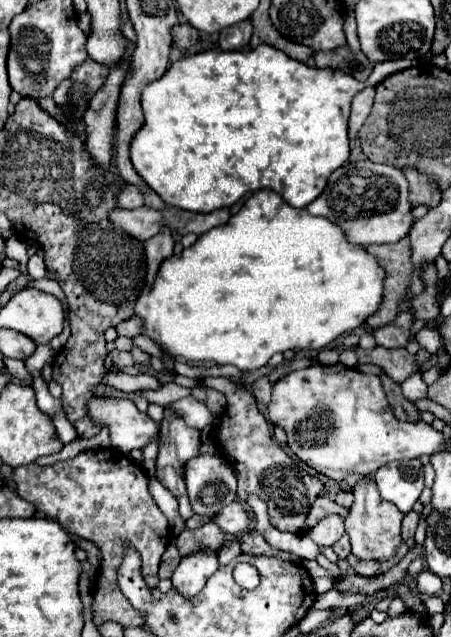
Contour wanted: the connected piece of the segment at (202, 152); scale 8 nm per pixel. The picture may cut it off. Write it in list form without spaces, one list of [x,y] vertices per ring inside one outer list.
[[[260,44],[258,50],[238,50],[238,52],[222,52],[222,50],[208,50],[208,52],[200,52],[194,56],[186,56],[178,62],[174,62],[166,74],[160,80],[154,80],[152,84],[148,84],[142,92],[142,108],[144,108],[144,124],[142,128],[134,134],[132,142],[130,142],[130,158],[134,164],[134,170],[142,176],[142,180],[168,204],[168,206],[176,206],[182,210],[190,210],[190,212],[212,212],[224,206],[232,206],[234,202],[238,202],[246,192],[256,192],[262,188],[270,188],[274,192],[278,192],[286,204],[294,206],[294,208],[304,208],[308,206],[316,196],[320,196],[320,192],[326,186],[326,180],[330,178],[330,174],[340,168],[348,156],[350,156],[350,148],[348,148],[348,116],[350,116],[350,102],[354,98],[356,92],[364,90],[366,86],[376,86],[388,76],[402,71],[412,66],[424,64],[423,61],[391,60],[377,63],[368,80],[366,82],[358,82],[352,76],[340,72],[340,70],[330,70],[330,68],[316,68],[316,66],[308,66],[302,62],[292,60],[290,56],[286,56],[284,52]]]

